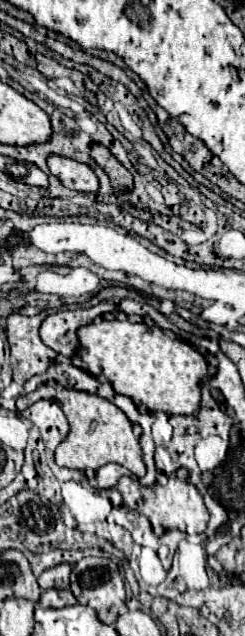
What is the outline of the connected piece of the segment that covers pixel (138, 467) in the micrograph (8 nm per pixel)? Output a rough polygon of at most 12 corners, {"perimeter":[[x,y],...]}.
{"perimeter":[[51,388],[17,398],[23,412],[59,402],[71,426],[55,450],[59,466],[107,462],[145,476],[139,438],[113,402]]}

